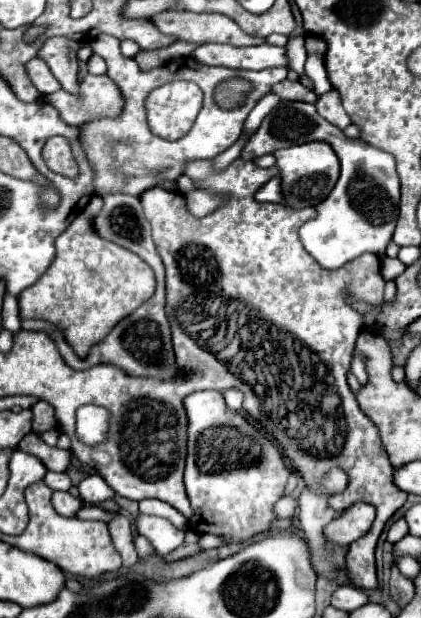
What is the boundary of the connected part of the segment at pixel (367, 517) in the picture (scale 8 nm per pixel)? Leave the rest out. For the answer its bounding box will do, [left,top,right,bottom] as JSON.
[324,503,375,545]

